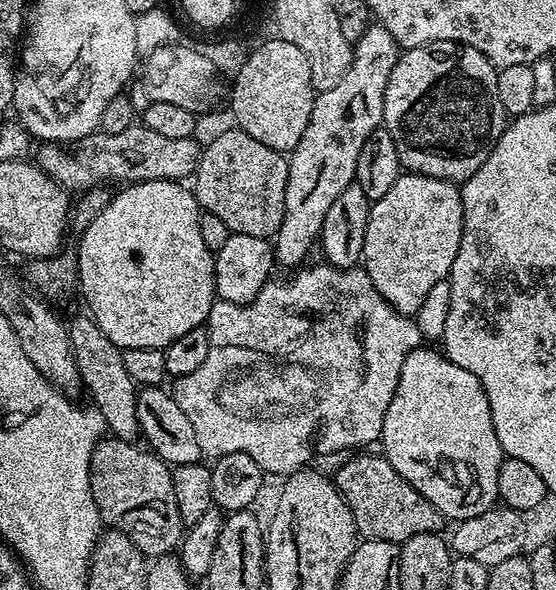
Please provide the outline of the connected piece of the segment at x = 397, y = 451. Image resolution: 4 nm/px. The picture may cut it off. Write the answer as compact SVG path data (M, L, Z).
M427 347L410 351L402 363L402 371L398 375L398 387L394 391L394 399L390 399L390 407L386 407L386 419L382 419L379 448L382 455L431 505L440 512L441 518L459 523L466 519L474 519L474 515L482 515L487 509L497 504L498 471L502 467L505 456L502 443L498 443L498 434L494 431L494 419L490 415L490 403L486 399L486 391L482 391L482 383L470 371L458 367L443 352Z

